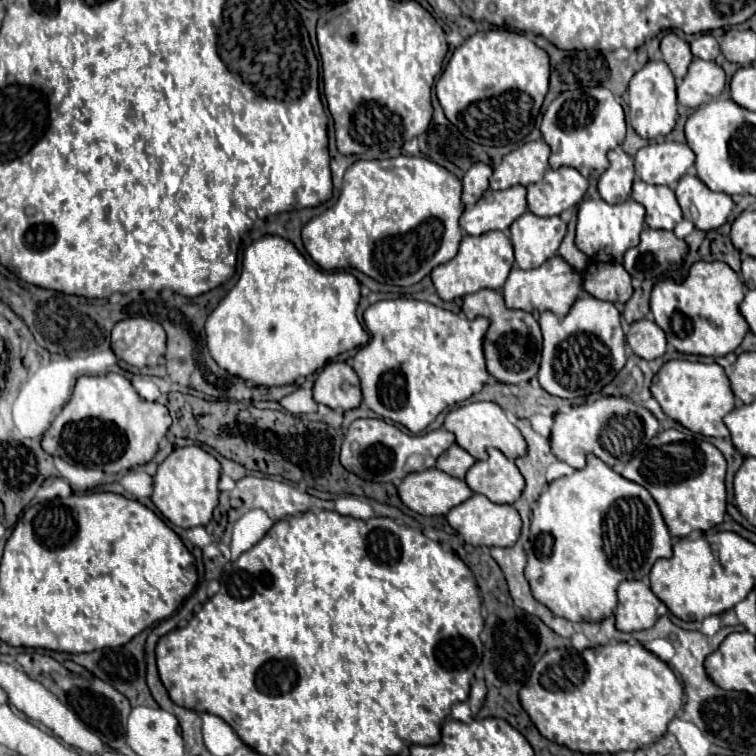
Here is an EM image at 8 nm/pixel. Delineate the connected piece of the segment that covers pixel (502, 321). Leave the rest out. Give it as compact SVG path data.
M480 290L476 294L464 296L462 312L468 318L484 316L490 320L490 328L486 332L484 342L484 356L486 356L486 368L488 372L498 380L506 384L520 384L528 382L538 374L540 366L540 354L542 354L542 334L536 318L524 310L510 310L504 304L504 298L496 290Z

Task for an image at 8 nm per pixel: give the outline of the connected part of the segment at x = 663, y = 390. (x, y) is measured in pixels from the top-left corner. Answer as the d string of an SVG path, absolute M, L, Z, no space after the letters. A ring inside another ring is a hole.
M670 360L666 362L660 372L652 380L652 396L660 402L662 410L676 422L680 422L684 428L704 434L704 436L716 436L726 438L730 432L724 426L722 418L734 410L736 398L730 390L728 376L724 374L724 368L716 362L688 362L688 360Z

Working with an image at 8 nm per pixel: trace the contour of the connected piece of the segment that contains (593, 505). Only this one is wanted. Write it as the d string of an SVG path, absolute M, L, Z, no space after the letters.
M588 454L582 470L550 482L540 494L532 508L530 544L534 552L528 556L526 580L532 588L532 596L556 616L570 622L598 622L612 616L618 604L616 586L622 580L646 578L656 560L672 556L670 532L650 492L614 472L594 454Z

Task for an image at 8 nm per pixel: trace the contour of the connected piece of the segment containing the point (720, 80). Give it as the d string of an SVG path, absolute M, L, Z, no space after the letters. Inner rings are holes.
M694 58L688 74L678 86L678 102L686 108L698 108L720 96L726 84L726 74L716 62Z

